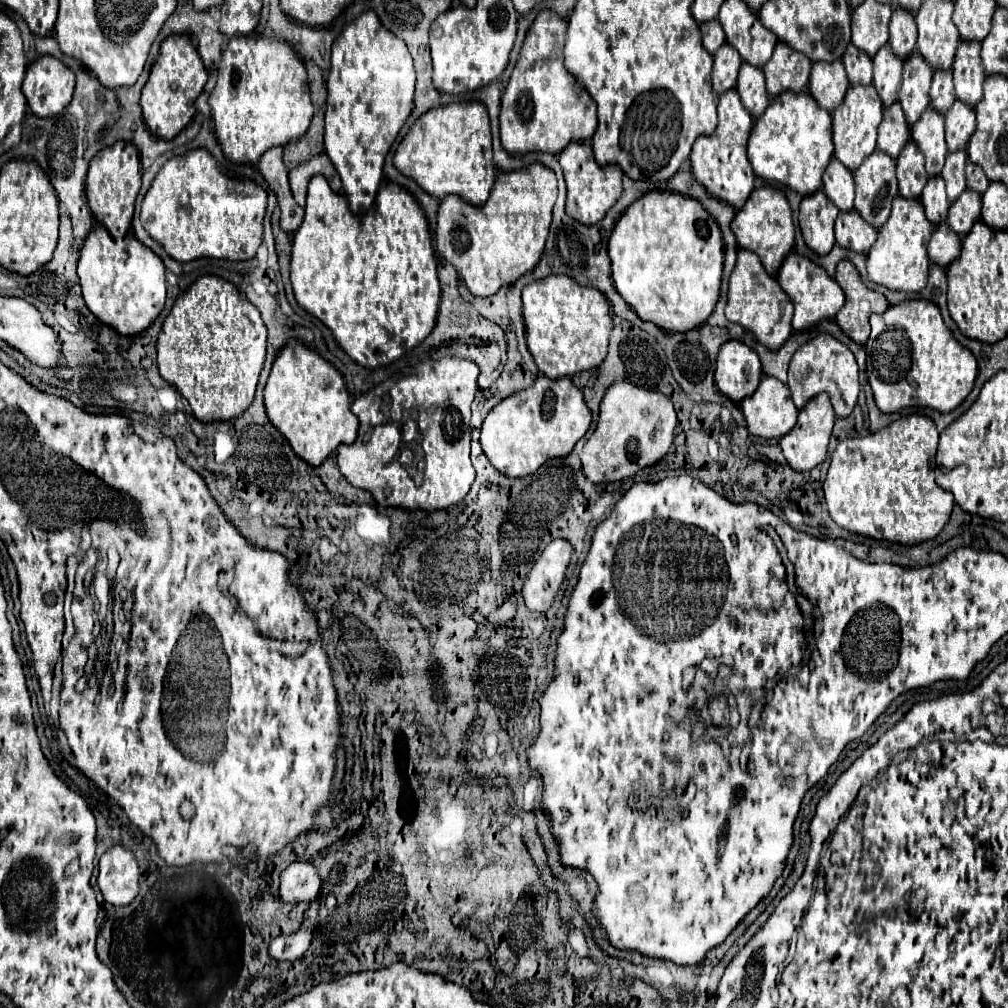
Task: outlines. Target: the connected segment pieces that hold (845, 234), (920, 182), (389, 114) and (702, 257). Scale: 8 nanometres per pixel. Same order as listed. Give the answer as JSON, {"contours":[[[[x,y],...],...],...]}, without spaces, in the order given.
{"contours":[[[[856,210],[840,212],[836,220],[836,244],[866,254],[876,242],[876,228],[866,224]]],[[[908,142],[900,152],[896,164],[900,194],[904,198],[920,198],[920,192],[928,180],[928,174],[924,170],[924,154],[914,146],[914,142]]],[[[366,10],[360,18],[348,24],[338,40],[332,46],[332,68],[328,76],[328,102],[326,102],[326,132],[324,132],[324,148],[334,168],[342,178],[342,188],[350,210],[354,214],[364,214],[370,210],[378,186],[382,182],[382,166],[384,158],[396,140],[400,128],[414,108],[414,66],[408,46],[402,38],[394,36],[390,30],[382,28],[376,12]]],[[[648,192],[626,208],[614,226],[608,242],[612,260],[612,280],[618,294],[632,306],[632,310],[646,322],[656,324],[666,332],[688,332],[706,322],[720,296],[724,244],[714,218],[702,204],[690,196],[676,192]]]]}

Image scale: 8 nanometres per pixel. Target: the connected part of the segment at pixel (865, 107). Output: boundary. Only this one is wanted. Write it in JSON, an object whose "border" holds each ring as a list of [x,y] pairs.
{"border":[[[850,86],[844,102],[832,112],[832,132],[834,132],[834,156],[848,168],[856,170],[864,158],[876,150],[876,130],[882,120],[882,102],[874,86]]]}

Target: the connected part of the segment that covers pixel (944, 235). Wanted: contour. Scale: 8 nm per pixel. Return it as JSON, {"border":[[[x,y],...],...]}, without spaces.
{"border":[[[942,222],[940,226],[934,228],[934,236],[930,238],[928,252],[930,252],[930,260],[934,264],[946,268],[950,262],[954,262],[958,258],[958,252],[960,252],[958,234],[946,222]]]}

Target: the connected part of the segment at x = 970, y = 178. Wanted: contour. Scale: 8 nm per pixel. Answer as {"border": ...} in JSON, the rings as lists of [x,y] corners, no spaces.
{"border":[[[966,162],[966,188],[970,188],[970,190],[974,190],[974,192],[978,192],[978,194],[984,194],[986,192],[986,188],[988,188],[988,178],[984,176],[984,172],[982,172],[982,168],[978,166],[978,164],[974,164],[974,162]]]}

